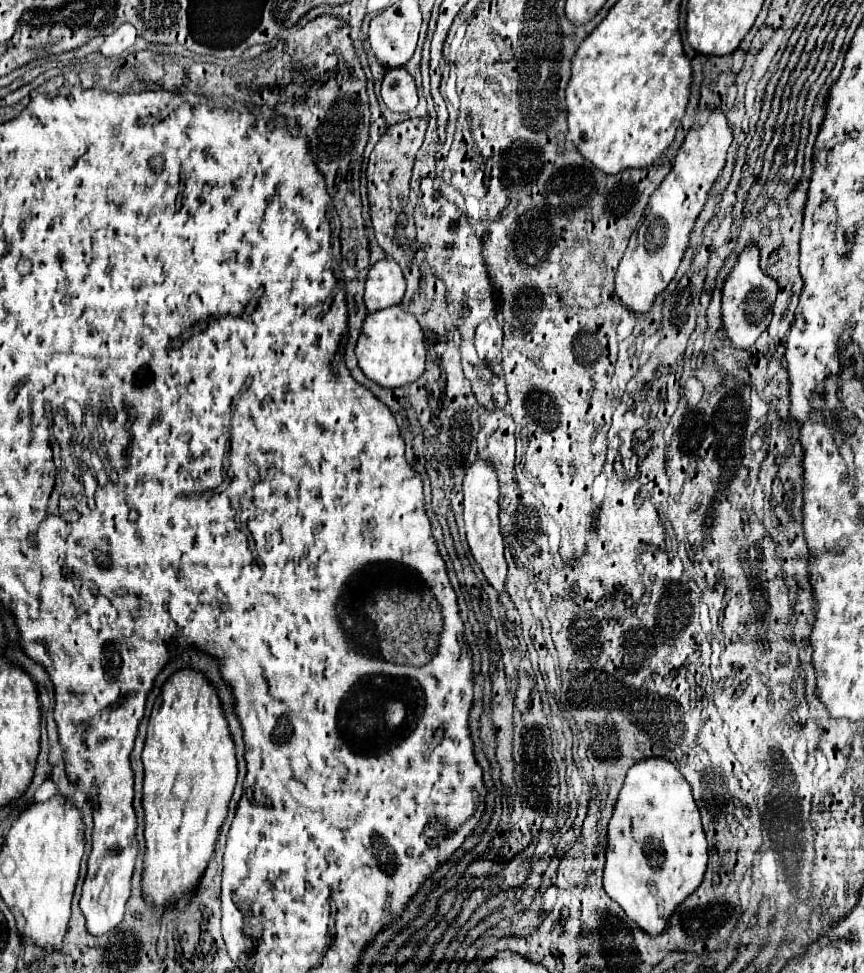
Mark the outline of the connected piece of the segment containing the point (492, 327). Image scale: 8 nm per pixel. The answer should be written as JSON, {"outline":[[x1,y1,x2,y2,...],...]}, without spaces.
{"outline":[[496,318,484,320,476,328,476,350,478,356,486,362,492,362,500,356,502,348,502,326,498,324]]}

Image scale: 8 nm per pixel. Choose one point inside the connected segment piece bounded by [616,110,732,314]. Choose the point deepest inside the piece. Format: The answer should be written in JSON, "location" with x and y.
{"location":[657,246]}

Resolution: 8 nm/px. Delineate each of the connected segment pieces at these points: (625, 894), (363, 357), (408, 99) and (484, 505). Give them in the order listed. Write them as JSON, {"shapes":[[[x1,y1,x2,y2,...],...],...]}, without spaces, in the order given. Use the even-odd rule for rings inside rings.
{"shapes":[[[648,758,636,762,626,776,618,794,614,816,608,824,608,848,604,868,604,890,622,906,626,916,650,936,660,936,668,928,670,916,676,908,702,884,708,866,708,842,700,822,700,810,692,798,690,784,684,776,662,758]],[[390,306,366,316,360,340,356,344,358,366,370,380,384,388,398,388,418,380,426,368,426,346,424,330,420,328,414,314,406,312,402,306]],[[390,68,382,80,382,100,394,112,412,112,418,104,414,78,406,68]],[[476,456,474,464,464,474,464,520,466,520,466,538,468,546,472,550,474,560,482,568,486,580,498,590,504,590,506,580,506,558,504,558,504,540,500,534,500,522,498,522,498,498,500,498,500,484,496,476,496,468,486,462,484,458]]]}

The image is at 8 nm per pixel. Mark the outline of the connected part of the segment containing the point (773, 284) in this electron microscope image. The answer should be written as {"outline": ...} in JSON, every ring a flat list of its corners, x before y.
{"outline":[[749,242,740,254,740,260,732,274,728,276,724,284,722,294,722,322,724,322,724,336,734,342,738,348,750,348,754,340,766,330,770,318,774,300,778,294,778,280,774,276,768,276,760,270,758,246]]}

